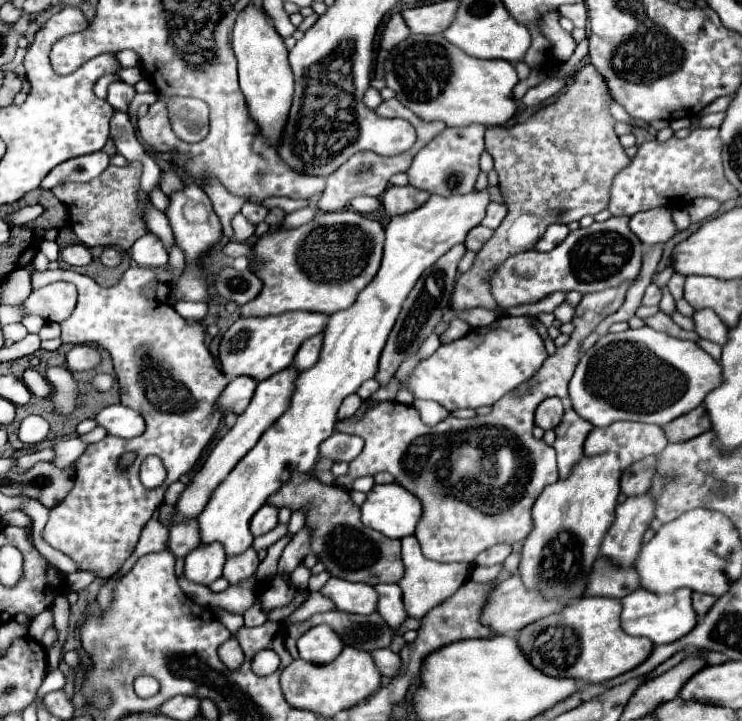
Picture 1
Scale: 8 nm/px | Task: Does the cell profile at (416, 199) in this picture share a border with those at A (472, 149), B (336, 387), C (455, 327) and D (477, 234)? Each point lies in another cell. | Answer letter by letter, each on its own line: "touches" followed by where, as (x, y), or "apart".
A: touches (419, 188)
B: touches (410, 210)
C: apart
D: apart

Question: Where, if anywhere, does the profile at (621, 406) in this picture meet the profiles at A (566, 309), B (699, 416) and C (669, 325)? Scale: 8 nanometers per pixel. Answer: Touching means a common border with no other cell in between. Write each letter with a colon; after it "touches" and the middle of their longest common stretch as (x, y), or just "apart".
A: apart
B: touches (681, 415)
C: touches (670, 335)

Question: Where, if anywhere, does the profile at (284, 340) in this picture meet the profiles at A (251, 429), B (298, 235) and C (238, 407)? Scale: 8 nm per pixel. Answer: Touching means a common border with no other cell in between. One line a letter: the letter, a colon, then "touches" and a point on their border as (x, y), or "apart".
A: touches (274, 373)
B: touches (284, 312)
C: touches (245, 375)

